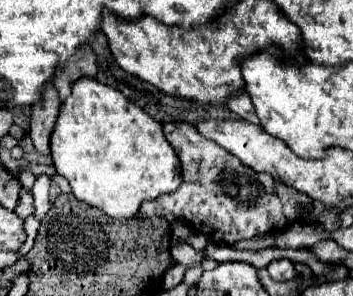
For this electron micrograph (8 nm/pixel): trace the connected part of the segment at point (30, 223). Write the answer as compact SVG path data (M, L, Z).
M28 216L28 218L24 220L26 240L24 240L24 246L20 246L18 256L24 256L24 254L28 254L28 252L30 252L30 248L32 248L32 244L34 244L34 238L36 238L36 234L38 234L38 226L40 226L40 222L38 222L38 220L34 220L34 216Z

